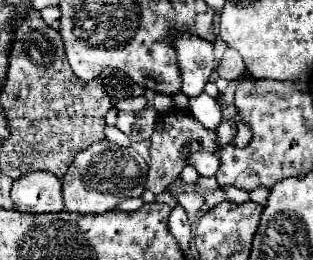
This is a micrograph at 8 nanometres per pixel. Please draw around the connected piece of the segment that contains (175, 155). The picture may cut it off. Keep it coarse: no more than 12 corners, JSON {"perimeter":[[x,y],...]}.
{"perimeter":[[190,112],[158,114],[146,188],[176,182],[188,152],[214,152],[218,132]]}

